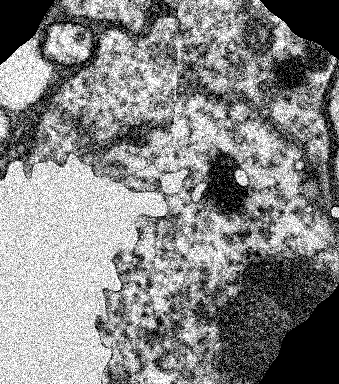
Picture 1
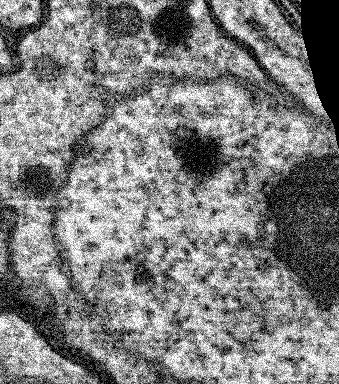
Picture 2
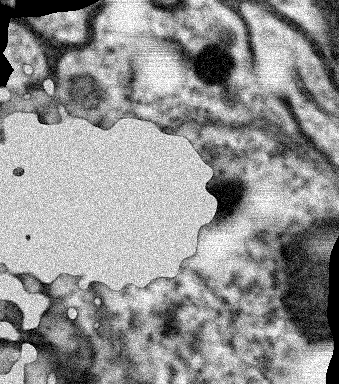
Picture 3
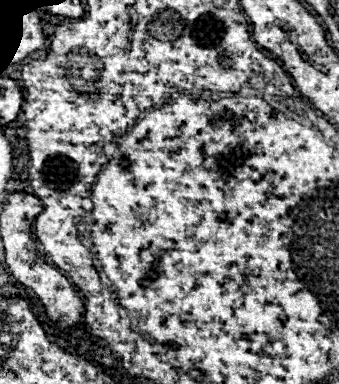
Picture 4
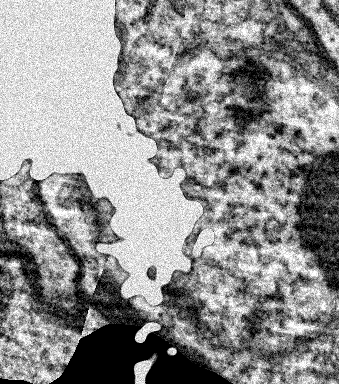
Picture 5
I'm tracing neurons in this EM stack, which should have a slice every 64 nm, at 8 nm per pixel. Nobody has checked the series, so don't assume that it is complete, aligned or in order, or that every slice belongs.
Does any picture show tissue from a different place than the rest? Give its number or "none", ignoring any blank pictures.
none

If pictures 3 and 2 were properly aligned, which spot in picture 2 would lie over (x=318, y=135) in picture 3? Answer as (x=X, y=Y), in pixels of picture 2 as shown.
(x=286, y=82)

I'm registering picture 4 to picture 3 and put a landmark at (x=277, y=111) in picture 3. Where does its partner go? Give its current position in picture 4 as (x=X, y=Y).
(x=274, y=72)

